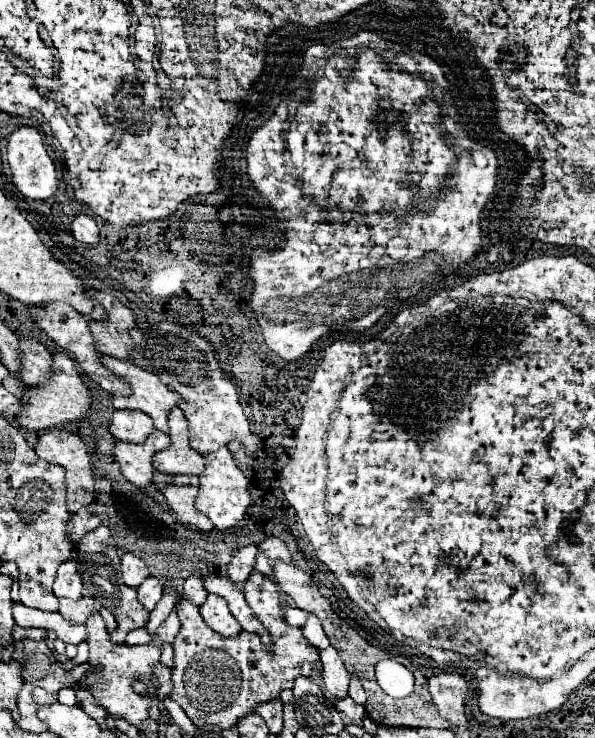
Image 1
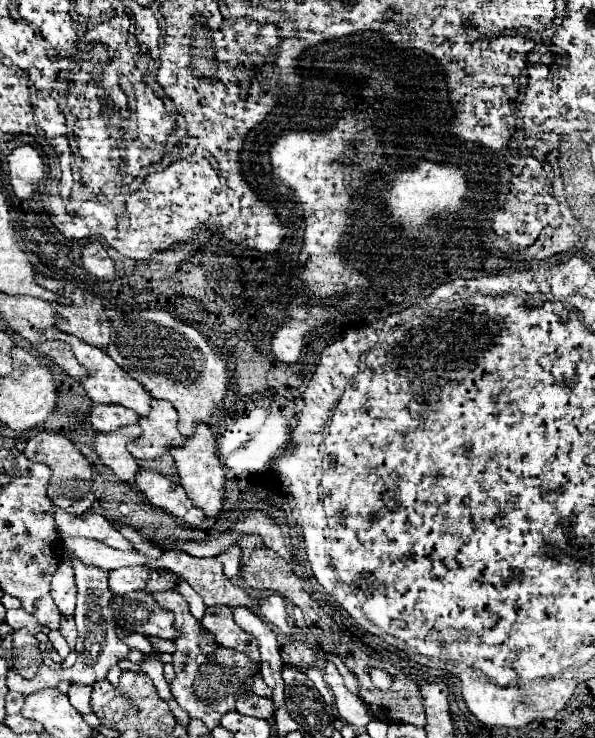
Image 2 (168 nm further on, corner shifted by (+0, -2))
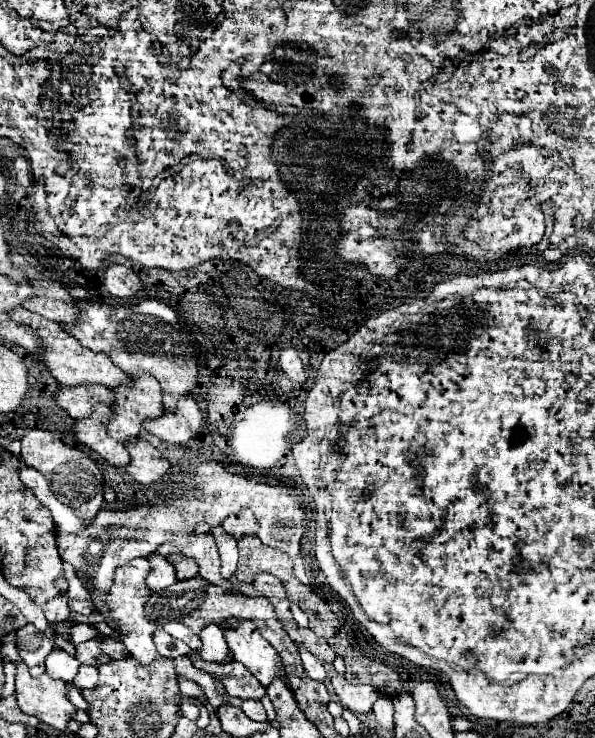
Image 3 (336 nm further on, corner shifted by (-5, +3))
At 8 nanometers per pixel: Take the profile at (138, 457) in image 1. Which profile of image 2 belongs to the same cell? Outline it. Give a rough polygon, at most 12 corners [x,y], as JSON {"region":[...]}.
{"region":[[130,424],[116,432],[98,432],[94,450],[122,480],[136,476],[138,462],[126,444],[140,436]]}

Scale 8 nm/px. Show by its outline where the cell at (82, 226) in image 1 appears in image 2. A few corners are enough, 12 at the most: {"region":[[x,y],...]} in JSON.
{"region":[[98,242],[84,246],[82,262],[98,280],[116,276],[114,262]]}

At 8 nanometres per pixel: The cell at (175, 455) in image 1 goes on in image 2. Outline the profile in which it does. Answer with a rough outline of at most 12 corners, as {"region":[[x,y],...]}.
{"region":[[152,400],[140,416],[142,434],[128,444],[138,460],[168,454],[182,444],[178,414]]}

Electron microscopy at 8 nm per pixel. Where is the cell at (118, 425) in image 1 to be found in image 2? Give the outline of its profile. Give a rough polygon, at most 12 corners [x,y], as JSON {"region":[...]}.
{"region":[[92,404],[90,424],[112,432],[138,424],[138,414],[116,404]]}

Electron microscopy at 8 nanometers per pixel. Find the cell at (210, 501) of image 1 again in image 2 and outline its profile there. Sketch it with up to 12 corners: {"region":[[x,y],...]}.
{"region":[[208,424],[170,454],[208,516],[222,510],[224,470]]}

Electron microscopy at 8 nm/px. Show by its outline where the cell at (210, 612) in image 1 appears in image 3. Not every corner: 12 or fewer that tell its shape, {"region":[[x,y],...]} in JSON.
{"region":[[231,617],[225,639],[233,659],[263,687],[275,675],[277,651],[253,621]]}

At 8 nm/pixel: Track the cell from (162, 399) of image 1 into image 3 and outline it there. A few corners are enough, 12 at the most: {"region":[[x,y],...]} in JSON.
{"region":[[23,307],[13,321],[37,329],[39,359],[67,387],[117,389],[131,379],[77,343],[59,323]]}

